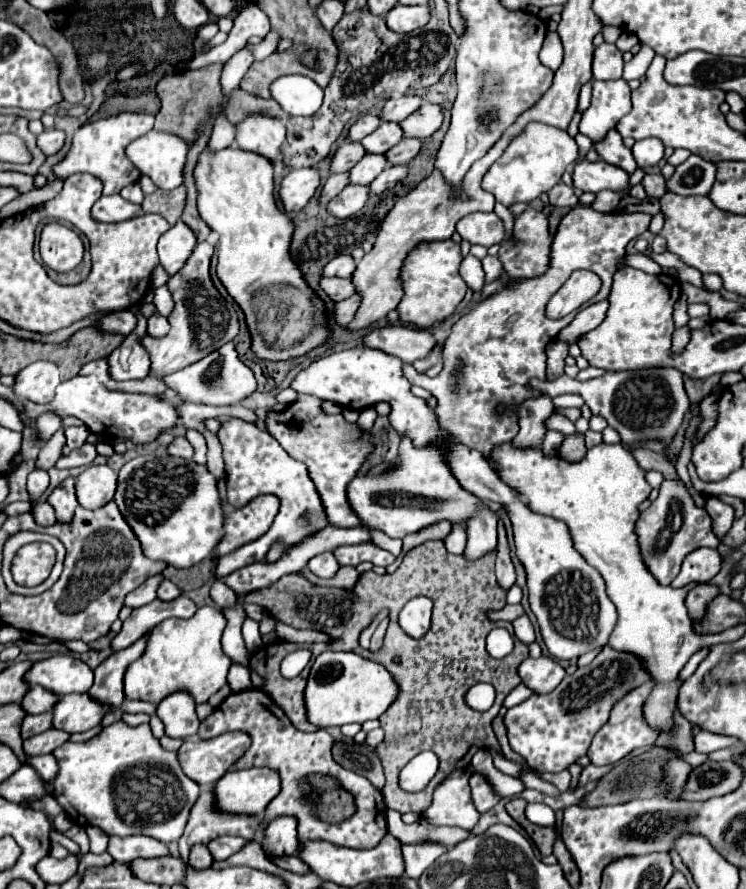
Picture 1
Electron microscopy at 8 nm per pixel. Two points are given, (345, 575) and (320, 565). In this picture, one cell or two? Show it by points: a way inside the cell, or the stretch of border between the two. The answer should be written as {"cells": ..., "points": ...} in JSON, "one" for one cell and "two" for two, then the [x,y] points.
{"cells":"two","points":[[307,567],[313,574],[315,574],[315,576],[318,576],[322,579],[334,578],[337,575],[339,568],[342,567]]}

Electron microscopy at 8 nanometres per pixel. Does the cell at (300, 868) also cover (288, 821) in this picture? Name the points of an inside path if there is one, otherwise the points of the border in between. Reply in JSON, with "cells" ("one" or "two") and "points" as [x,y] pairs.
{"cells":"two","points":[[269,856],[279,857],[284,855],[296,855]]}

